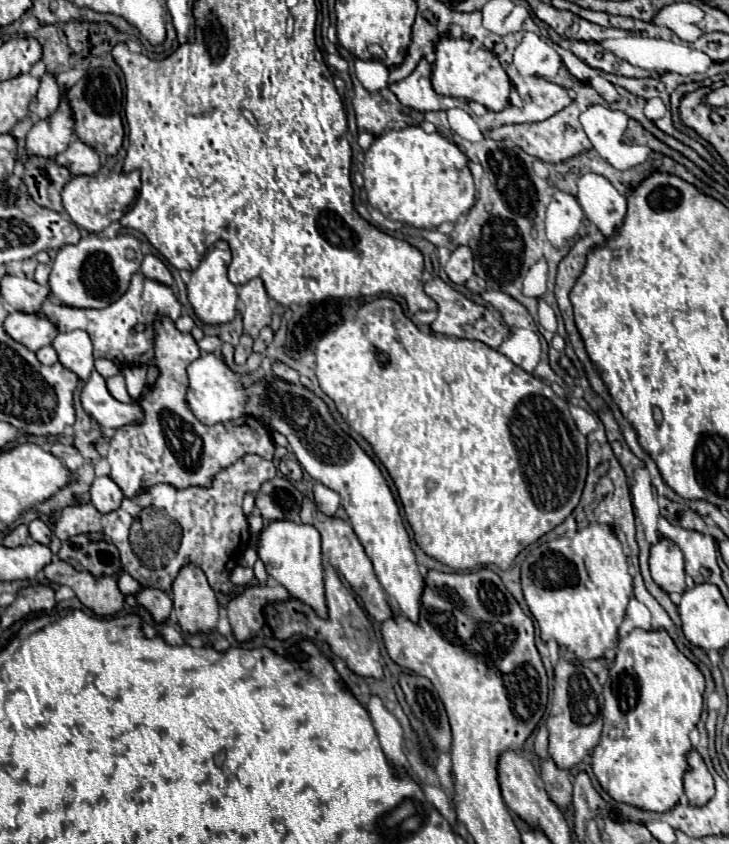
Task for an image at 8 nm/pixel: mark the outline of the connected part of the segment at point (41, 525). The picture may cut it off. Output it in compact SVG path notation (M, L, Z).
M39 518L29 524L29 532L31 532L33 540L37 540L37 542L43 542L43 544L51 542L51 528L43 520L39 520Z

